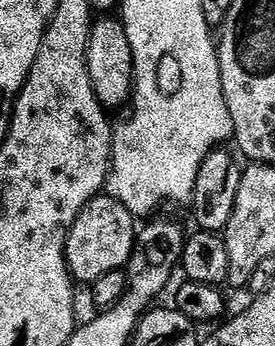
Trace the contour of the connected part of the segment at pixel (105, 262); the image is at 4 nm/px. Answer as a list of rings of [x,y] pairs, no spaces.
[[[101,192],[89,200],[72,225],[67,248],[68,271],[77,283],[91,284],[106,276],[106,272],[124,270],[132,259],[137,237],[137,219],[118,199],[112,198],[107,192]]]

